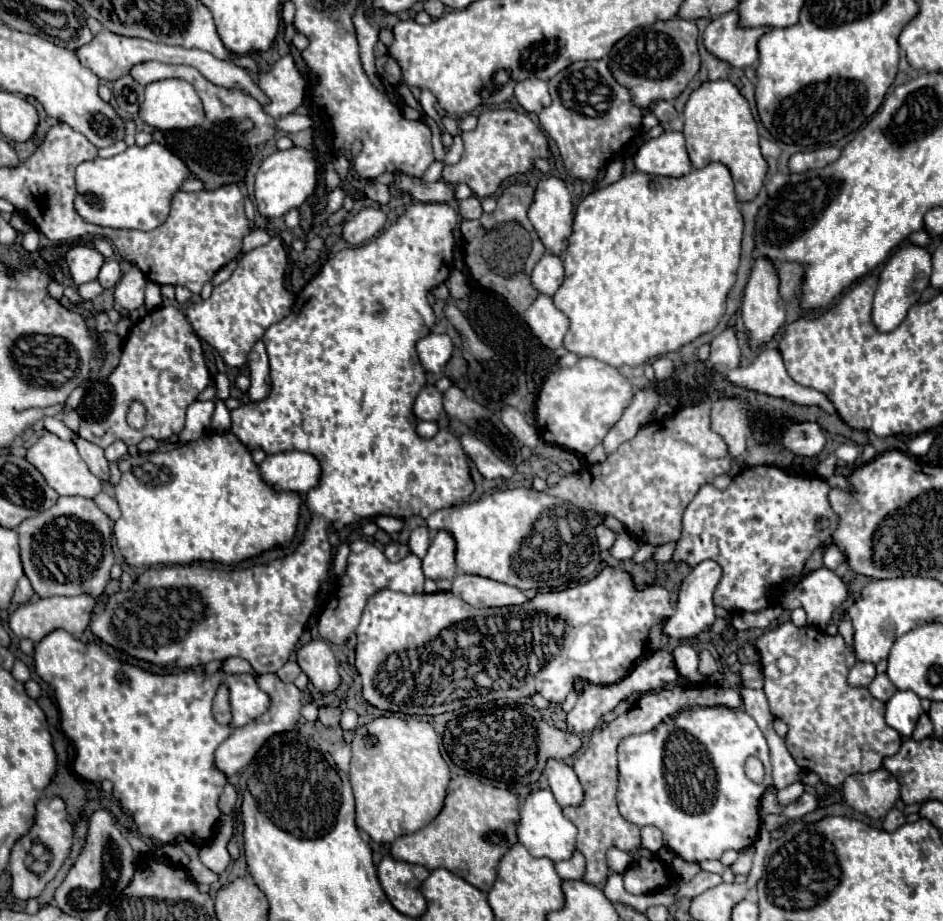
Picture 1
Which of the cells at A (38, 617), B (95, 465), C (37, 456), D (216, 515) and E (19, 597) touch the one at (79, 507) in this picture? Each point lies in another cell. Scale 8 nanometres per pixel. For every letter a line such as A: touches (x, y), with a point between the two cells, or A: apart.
A: touches (66, 595)
B: apart
C: touches (77, 495)
D: touches (112, 536)
E: touches (30, 584)

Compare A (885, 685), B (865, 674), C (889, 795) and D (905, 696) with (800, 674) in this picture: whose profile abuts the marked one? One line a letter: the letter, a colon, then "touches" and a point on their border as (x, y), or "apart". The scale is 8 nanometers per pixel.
A: touches (874, 697)
B: touches (847, 680)
C: touches (859, 773)
D: touches (890, 725)

